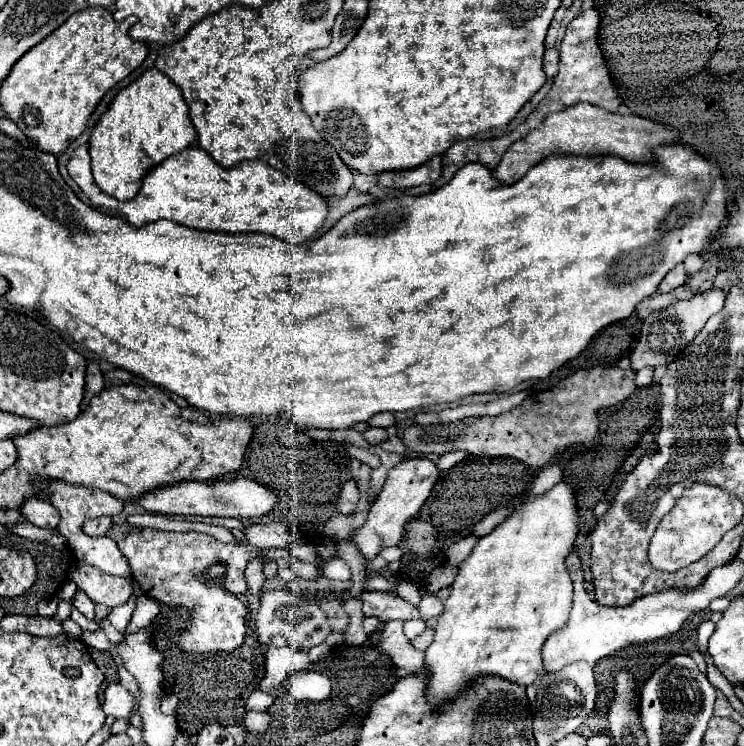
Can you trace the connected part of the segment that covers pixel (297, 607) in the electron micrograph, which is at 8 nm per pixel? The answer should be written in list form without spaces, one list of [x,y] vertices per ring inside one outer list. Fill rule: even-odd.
[[[286,589],[264,591],[264,595],[260,597],[260,609],[256,615],[256,629],[262,643],[268,643],[270,637],[274,635],[284,635],[288,639],[288,645],[292,645],[294,649],[304,649],[306,652],[310,647],[324,643],[326,635],[330,633],[324,611],[320,611],[316,603],[300,601],[296,595]]]

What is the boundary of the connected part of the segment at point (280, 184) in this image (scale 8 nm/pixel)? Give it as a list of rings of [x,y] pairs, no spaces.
[[[80,145],[74,151],[68,163],[68,173],[94,205],[118,211],[136,227],[168,219],[200,231],[268,233],[286,239],[292,245],[300,245],[322,227],[328,215],[328,203],[324,197],[290,179],[282,171],[262,161],[242,161],[234,169],[224,169],[200,147],[188,147],[150,169],[142,179],[138,195],[130,201],[112,199],[94,183],[88,145]]]

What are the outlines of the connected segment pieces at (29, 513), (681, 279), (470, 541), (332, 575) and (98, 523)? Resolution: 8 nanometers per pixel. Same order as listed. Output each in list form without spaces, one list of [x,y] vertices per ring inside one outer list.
[[[28,499],[28,503],[20,509],[30,523],[38,527],[56,529],[60,523],[60,511],[46,499]]]
[[[678,263],[678,265],[662,279],[662,283],[660,283],[658,289],[660,289],[662,293],[666,293],[666,291],[672,291],[672,289],[684,285],[684,283],[686,283],[686,271],[684,271],[684,265]]]
[[[468,535],[468,537],[460,539],[460,541],[456,541],[454,545],[450,545],[450,549],[448,549],[448,561],[452,565],[460,565],[472,553],[474,545],[478,543],[478,539],[480,537],[476,537],[476,535]]]
[[[320,557],[318,569],[320,569],[320,573],[322,573],[324,577],[328,577],[328,579],[340,579],[340,581],[344,581],[344,579],[350,579],[350,577],[352,577],[346,561],[340,559],[340,557],[330,557],[328,561]]]
[[[104,517],[104,519],[90,519],[88,523],[84,523],[82,531],[88,533],[90,537],[104,537],[108,535],[108,531],[112,529],[112,519]]]

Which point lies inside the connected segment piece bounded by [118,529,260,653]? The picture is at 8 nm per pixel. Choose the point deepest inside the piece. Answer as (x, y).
(218, 617)

